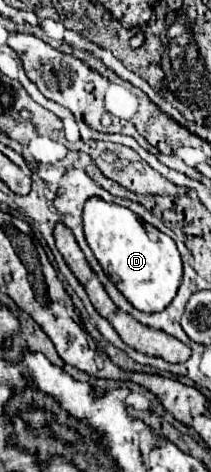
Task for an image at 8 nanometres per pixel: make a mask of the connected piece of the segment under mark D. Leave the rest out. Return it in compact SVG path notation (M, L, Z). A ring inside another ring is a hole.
M99 197L87 199L83 221L87 243L101 263L105 275L133 303L133 307L145 313L163 311L173 301L183 277L181 255L175 241L153 225L141 221L131 209Z

